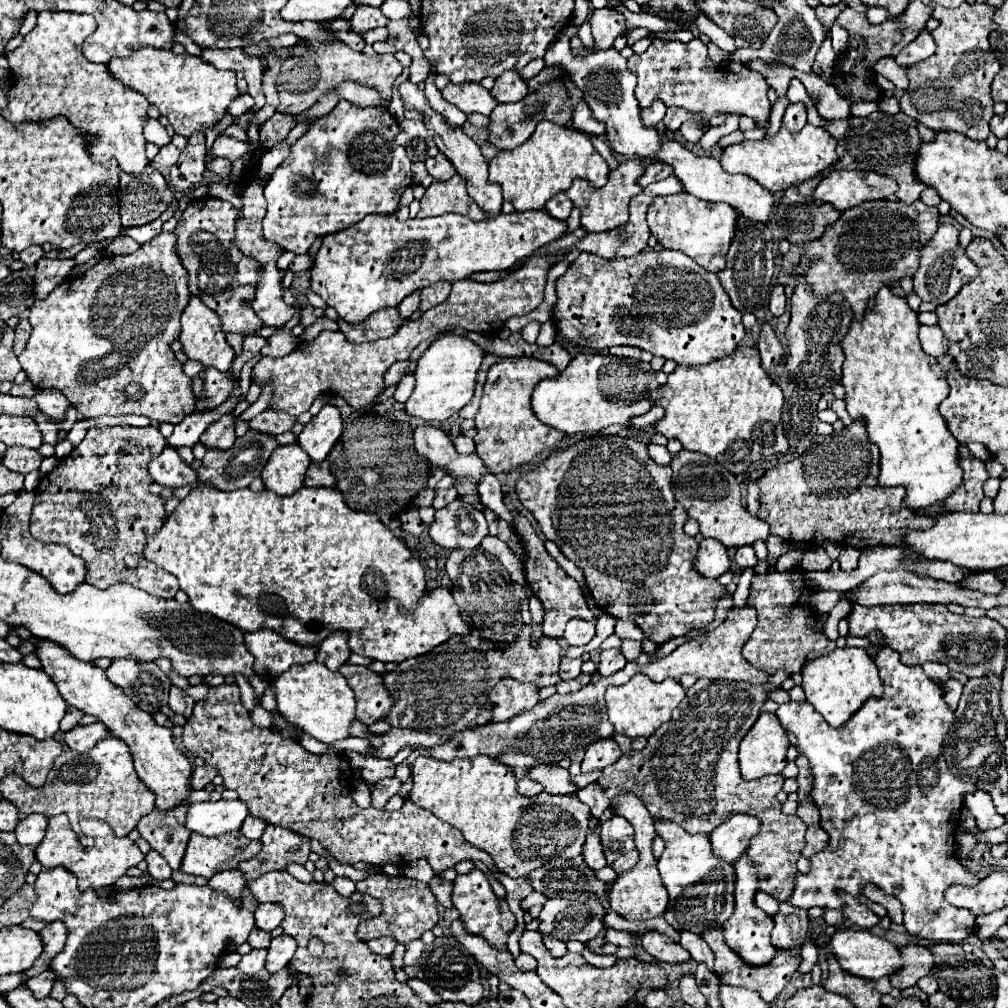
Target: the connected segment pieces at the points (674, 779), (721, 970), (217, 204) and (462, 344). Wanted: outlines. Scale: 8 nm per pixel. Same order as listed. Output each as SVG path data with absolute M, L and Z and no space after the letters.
M698 680L692 688L686 690L684 700L678 708L674 708L672 718L662 724L650 738L644 750L622 754L612 766L606 766L598 782L606 788L608 798L614 798L622 790L632 790L648 808L652 818L666 818L682 826L686 832L692 834L692 824L710 824L710 818L718 814L752 814L756 816L762 826L760 834L752 838L752 844L746 848L746 854L758 864L758 878L760 878L760 890L768 892L776 900L788 900L792 896L792 886L796 886L796 862L806 846L806 826L800 826L800 818L796 816L784 816L781 803L776 795L782 790L784 777L768 775L757 780L744 780L738 770L738 746L742 738L748 734L748 730L754 726L756 718L760 716L760 706L768 698L766 694L774 690L772 684L746 684L746 682L720 682L720 680Z
M712 926L708 930L702 930L700 936L710 944L712 952L714 952L714 972L720 976L720 982L728 984L728 986L744 986L750 990L756 990L760 994L760 998L764 1002L774 1002L774 998L782 992L782 988L786 986L786 982L792 978L792 974L798 970L800 966L800 958L796 958L796 954L792 954L792 950L778 950L776 956L772 958L772 962L768 962L768 966L748 966L726 942L724 942L724 934L722 934L722 926Z
M204 196L194 200L184 210L174 232L178 236L178 256L190 274L190 292L222 318L222 330L246 336L256 334L260 328L264 328L264 324L260 322L260 318L256 318L256 312L252 310L258 264L254 258L244 256L232 242L234 220L236 210L230 202L214 196Z
M444 334L442 338L438 338L418 360L418 368L414 372L416 388L408 398L408 402L404 404L406 412L426 422L430 420L444 422L454 414L458 414L458 410L464 408L474 398L476 376L484 362L484 356L486 356L486 350L476 342L468 340L466 336Z

